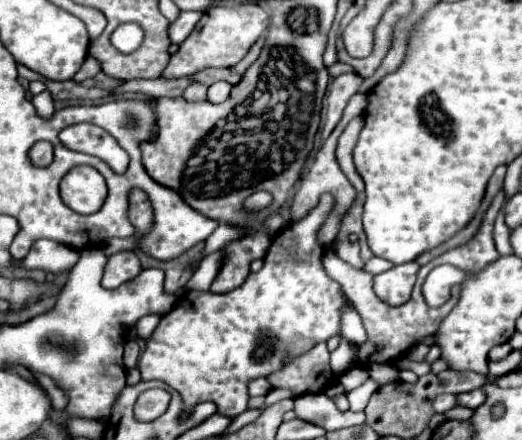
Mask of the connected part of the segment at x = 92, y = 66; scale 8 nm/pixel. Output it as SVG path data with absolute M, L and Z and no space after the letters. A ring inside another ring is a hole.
M86 57L86 61L84 61L84 65L80 67L80 71L74 75L74 81L82 83L84 79L94 77L96 73L100 73L100 63L98 63L96 59L92 59L92 57Z

